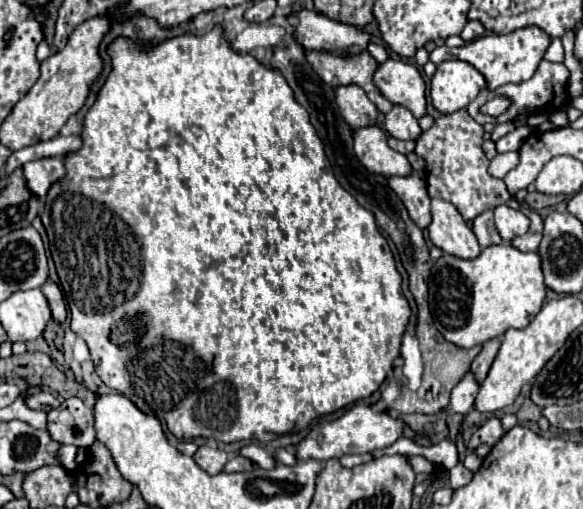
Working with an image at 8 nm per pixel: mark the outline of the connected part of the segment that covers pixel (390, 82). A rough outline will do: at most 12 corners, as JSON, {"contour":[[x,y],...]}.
{"contour":[[402,60],[378,64],[374,84],[416,118],[426,114],[420,72]]}

